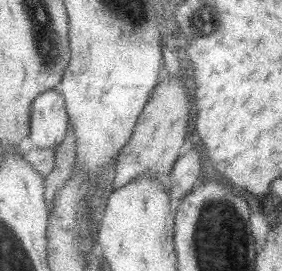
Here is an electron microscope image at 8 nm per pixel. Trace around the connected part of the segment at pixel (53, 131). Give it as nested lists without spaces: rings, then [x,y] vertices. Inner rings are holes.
[[[60,89],[46,90],[34,102],[31,141],[35,147],[58,148],[68,136],[70,122],[66,100]]]

